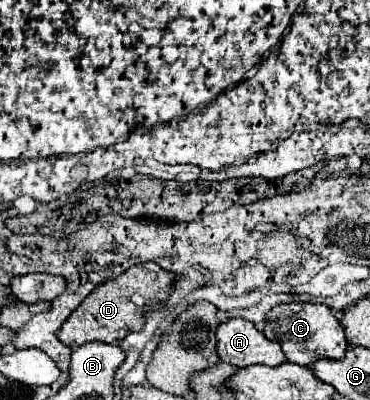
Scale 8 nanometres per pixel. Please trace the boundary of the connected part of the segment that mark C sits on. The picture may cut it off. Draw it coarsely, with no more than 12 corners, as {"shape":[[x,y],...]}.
{"shape":[[280,303],[262,333],[290,363],[340,359],[344,329],[322,303]]}

